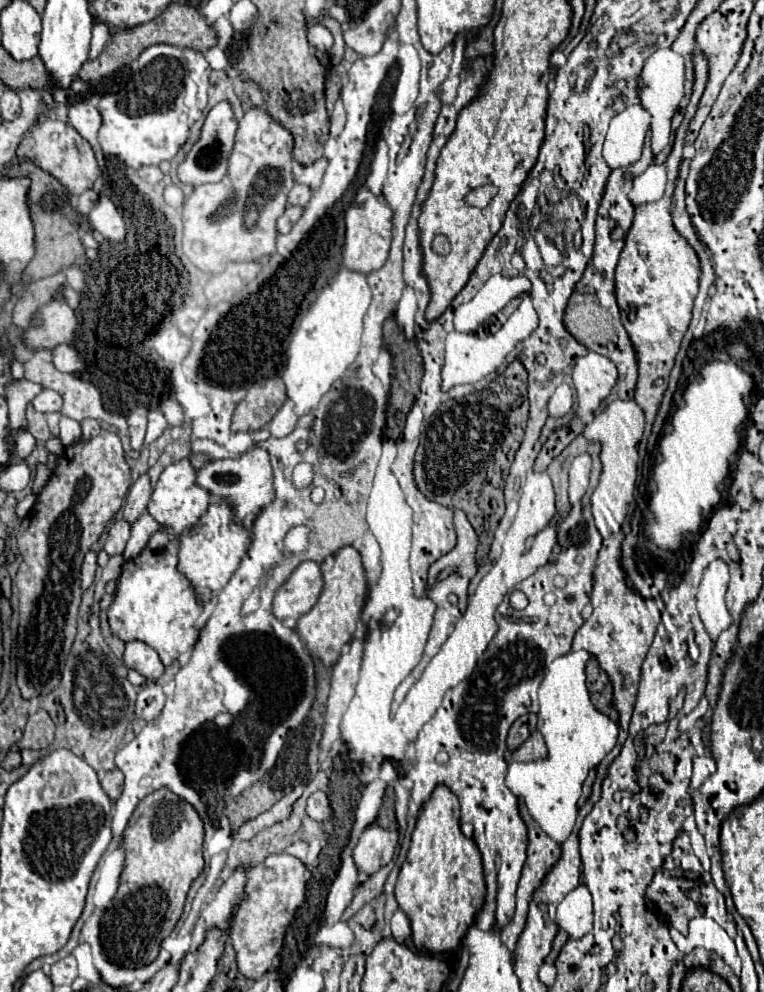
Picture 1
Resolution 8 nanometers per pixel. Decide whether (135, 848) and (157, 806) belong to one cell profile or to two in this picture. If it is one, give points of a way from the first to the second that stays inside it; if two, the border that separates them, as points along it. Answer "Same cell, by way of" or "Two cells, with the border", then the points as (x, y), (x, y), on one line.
Same cell, by way of (146, 826)

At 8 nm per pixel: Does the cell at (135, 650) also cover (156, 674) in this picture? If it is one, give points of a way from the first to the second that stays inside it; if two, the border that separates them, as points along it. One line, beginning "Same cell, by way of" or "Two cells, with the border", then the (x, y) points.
Same cell, by way of (147, 666)

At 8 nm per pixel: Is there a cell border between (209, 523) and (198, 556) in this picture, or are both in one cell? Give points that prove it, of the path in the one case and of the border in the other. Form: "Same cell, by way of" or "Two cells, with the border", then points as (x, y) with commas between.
Same cell, by way of (216, 537)

